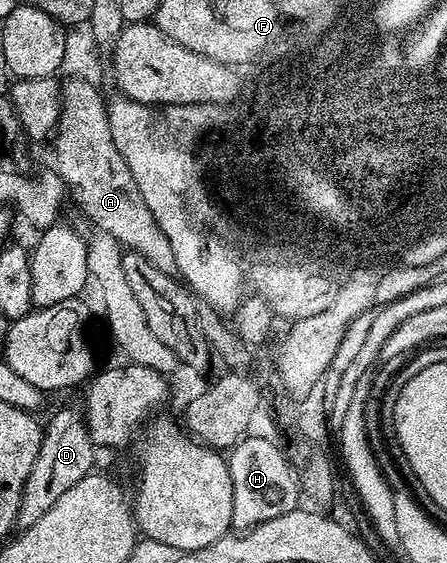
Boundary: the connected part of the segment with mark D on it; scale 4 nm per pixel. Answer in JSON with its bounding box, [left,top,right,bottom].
[16,414,98,528]

